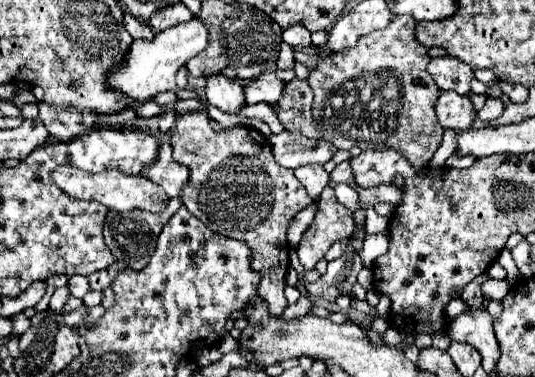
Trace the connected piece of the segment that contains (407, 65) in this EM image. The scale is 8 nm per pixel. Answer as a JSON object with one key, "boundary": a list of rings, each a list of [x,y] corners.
{"boundary":[[[395,16],[389,28],[371,32],[369,36],[361,36],[355,48],[333,52],[327,58],[321,58],[317,66],[309,66],[311,76],[307,80],[315,92],[313,120],[317,128],[325,134],[325,140],[341,150],[351,150],[351,146],[359,146],[361,150],[393,148],[399,150],[413,168],[427,168],[443,138],[443,128],[435,116],[435,100],[439,88],[425,72],[425,66],[431,60],[427,50],[427,46],[415,40],[413,16]]]}

